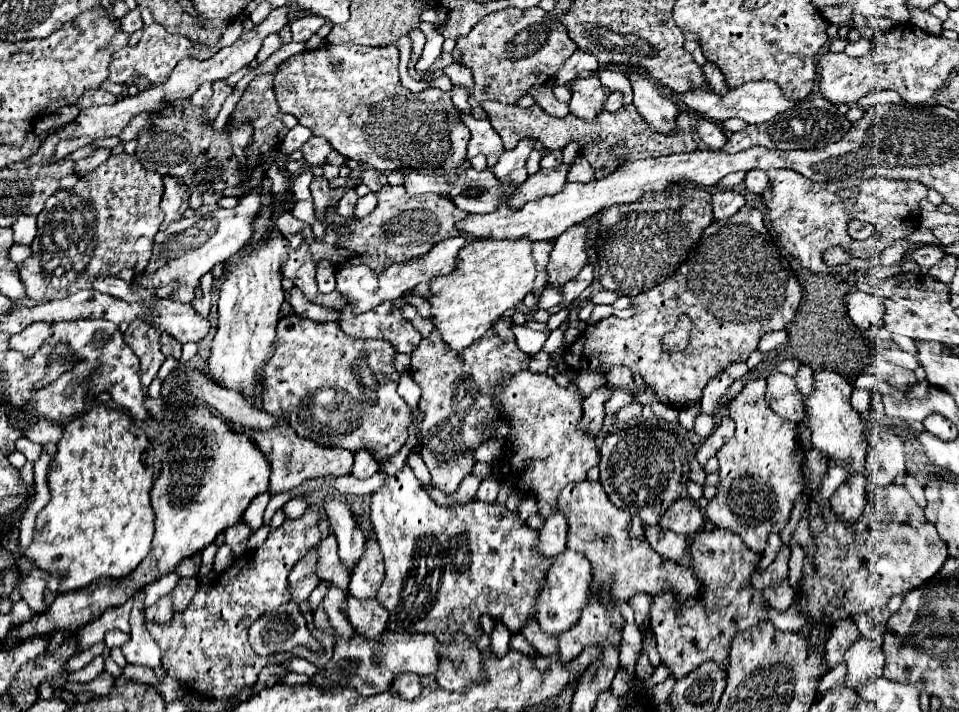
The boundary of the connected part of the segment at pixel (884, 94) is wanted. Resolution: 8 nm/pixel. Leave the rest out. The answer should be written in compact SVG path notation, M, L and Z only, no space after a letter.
M875 90L869 92L867 96L863 96L857 104L861 104L861 108L869 108L869 106L877 106L877 104L901 104L901 96L893 90Z

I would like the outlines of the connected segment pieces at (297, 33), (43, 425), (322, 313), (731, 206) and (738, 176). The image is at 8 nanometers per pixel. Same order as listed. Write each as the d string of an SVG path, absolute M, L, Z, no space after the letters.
M307 14L307 16L295 18L295 20L291 22L293 42L307 42L323 24L325 24L325 18L315 16L315 14Z
M41 420L37 424L33 424L31 428L27 428L25 436L31 440L31 442L37 442L37 444L47 444L47 442L59 442L61 438L61 432L63 432L63 426L61 424L53 424L49 420Z
M291 288L289 292L285 292L285 300L291 304L295 314L305 316L309 320L315 320L315 322L335 322L335 318L337 318L335 310L305 300L305 296L303 296L303 292L299 288Z
M723 190L711 196L711 204L713 204L715 220L723 220L737 214L737 210L745 204L745 198L735 190Z
M738 171L731 174L728 174L717 183L717 186L722 186L724 188L734 188L735 186L741 184L744 181L747 171Z

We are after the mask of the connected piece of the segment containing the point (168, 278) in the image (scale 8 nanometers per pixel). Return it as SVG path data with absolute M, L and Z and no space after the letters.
M259 188L245 194L239 204L231 210L215 210L207 216L183 218L169 224L169 228L155 234L153 256L143 270L143 280L133 282L133 288L151 288L157 298L171 298L177 302L193 302L197 298L197 288L201 286L203 274L207 274L215 264L227 260L237 250L241 250L251 234L253 220L261 208Z

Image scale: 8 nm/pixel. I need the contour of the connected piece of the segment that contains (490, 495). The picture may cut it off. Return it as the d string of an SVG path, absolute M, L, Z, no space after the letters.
M485 478L475 494L475 500L481 500L481 502L495 502L497 498L497 492L499 492L499 484L495 478Z

